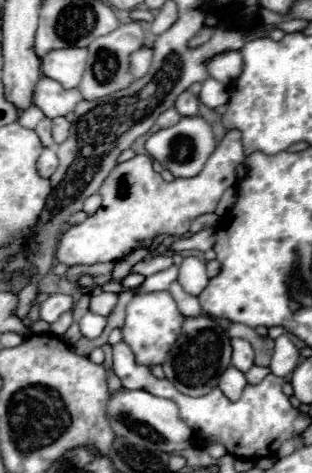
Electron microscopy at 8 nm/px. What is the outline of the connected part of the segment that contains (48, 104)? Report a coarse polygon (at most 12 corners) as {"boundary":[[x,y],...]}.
{"boundary":[[42,77],[34,103],[50,119],[74,111],[82,95]]}

